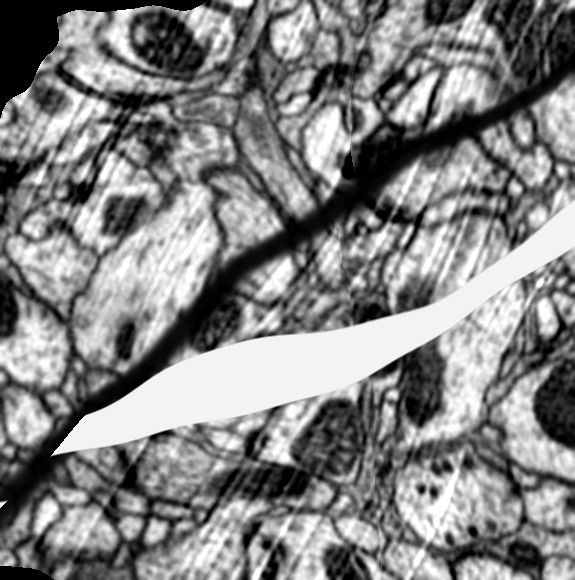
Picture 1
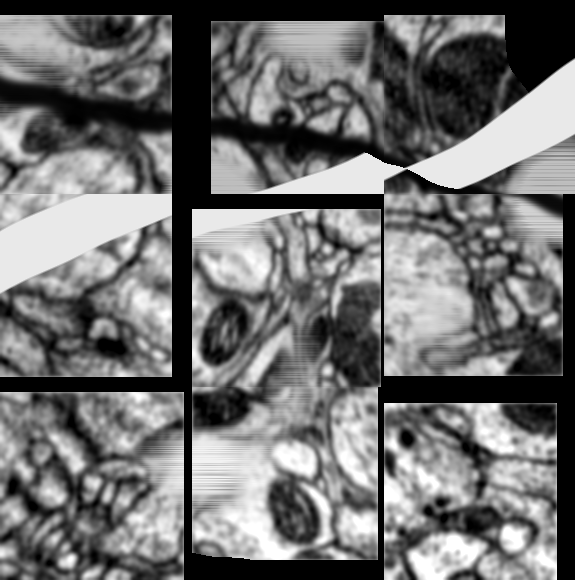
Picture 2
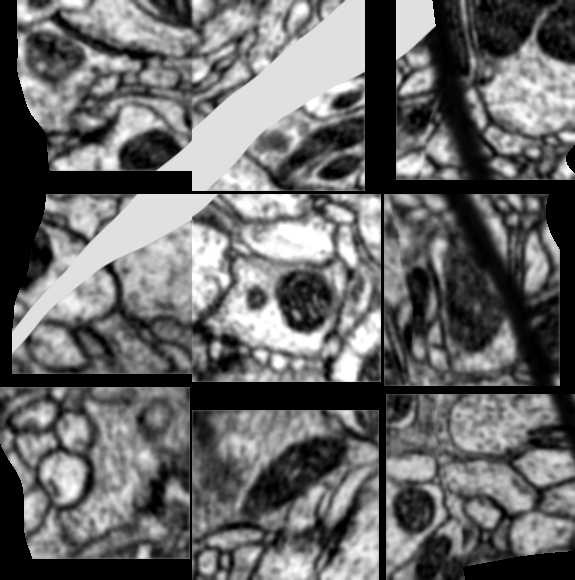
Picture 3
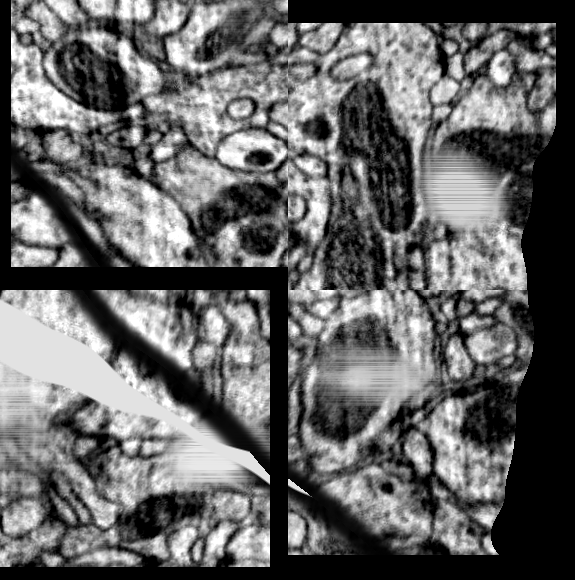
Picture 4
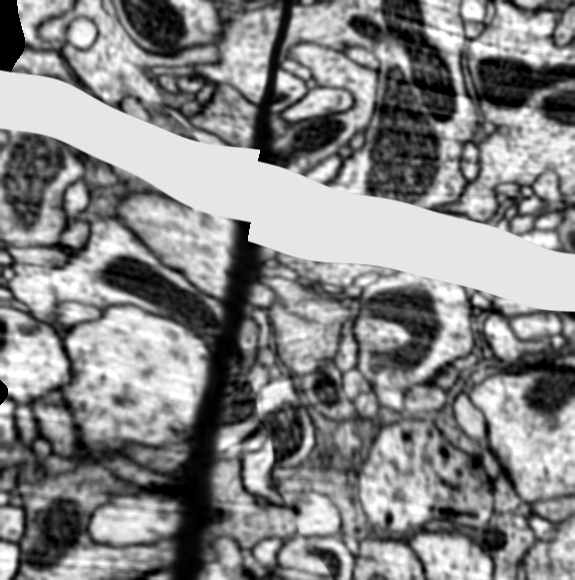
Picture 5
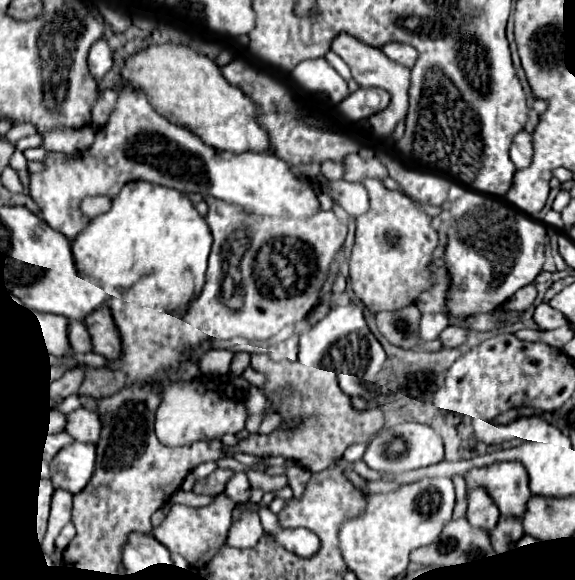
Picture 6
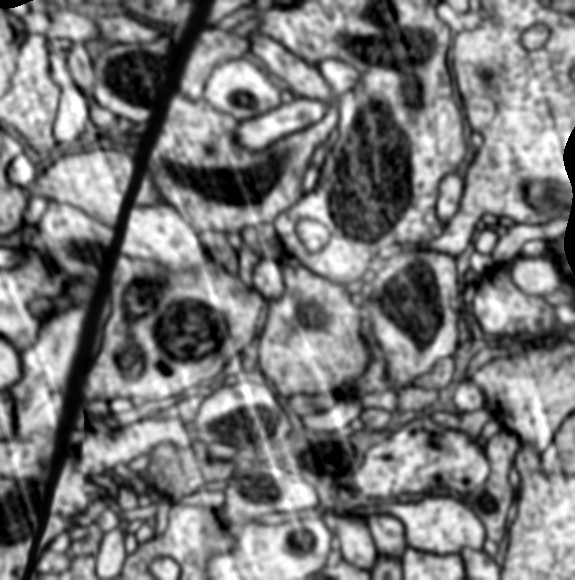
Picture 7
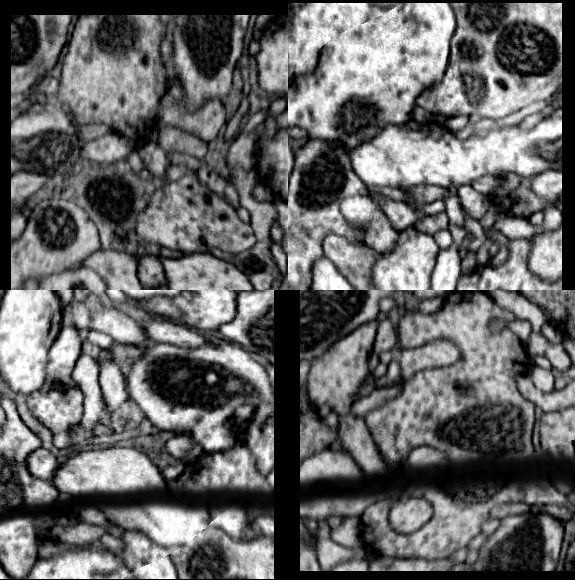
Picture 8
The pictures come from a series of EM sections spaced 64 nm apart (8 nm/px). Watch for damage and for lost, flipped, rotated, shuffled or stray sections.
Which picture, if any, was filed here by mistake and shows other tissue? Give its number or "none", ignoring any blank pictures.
none

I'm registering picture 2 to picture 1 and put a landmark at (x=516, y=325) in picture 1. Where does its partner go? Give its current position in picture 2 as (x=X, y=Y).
(x=463, y=304)

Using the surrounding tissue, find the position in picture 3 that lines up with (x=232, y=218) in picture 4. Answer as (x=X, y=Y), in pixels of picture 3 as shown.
(x=308, y=160)

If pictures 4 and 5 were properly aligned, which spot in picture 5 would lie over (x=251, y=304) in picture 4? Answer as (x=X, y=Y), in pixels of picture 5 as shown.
(x=279, y=273)

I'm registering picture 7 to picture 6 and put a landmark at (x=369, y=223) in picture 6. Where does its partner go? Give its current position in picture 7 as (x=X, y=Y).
(x=281, y=298)

